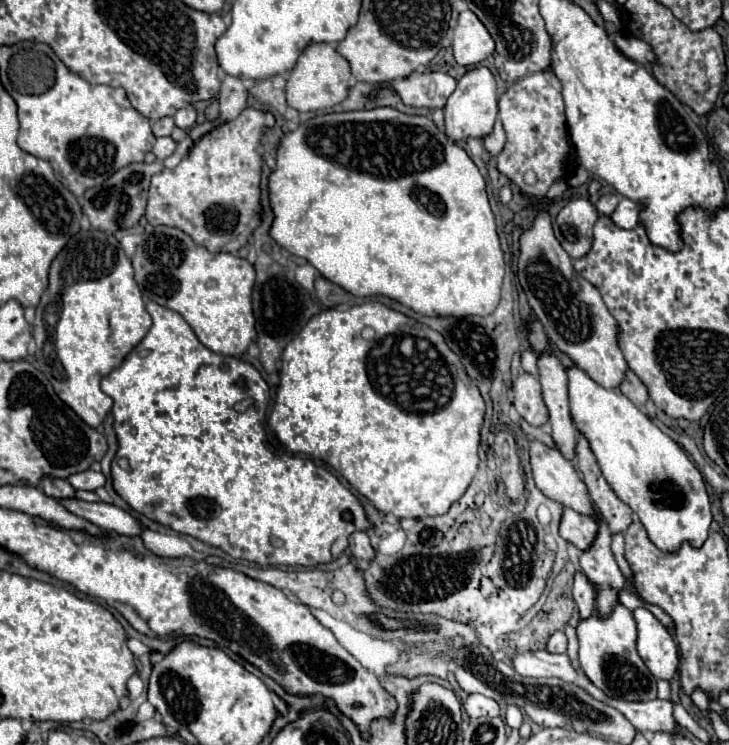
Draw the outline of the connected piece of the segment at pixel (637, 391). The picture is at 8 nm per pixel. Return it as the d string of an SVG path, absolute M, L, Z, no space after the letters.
M632 370L626 372L626 378L624 378L624 382L620 384L620 392L622 392L626 398L630 398L636 406L644 406L646 400L648 400L648 390L646 390L646 386L642 384L642 380L640 380Z

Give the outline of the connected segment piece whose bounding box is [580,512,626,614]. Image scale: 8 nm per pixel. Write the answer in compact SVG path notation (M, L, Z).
M596 512L596 520L598 532L592 546L582 552L580 568L596 588L596 610L600 610L600 614L608 614L608 610L616 606L618 590L626 586L626 580L610 550L612 532L608 530L608 524L600 512Z

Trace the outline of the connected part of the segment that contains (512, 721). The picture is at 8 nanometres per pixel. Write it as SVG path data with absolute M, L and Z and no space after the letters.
M508 706L506 710L506 724L510 728L520 728L522 726L522 712L518 706Z

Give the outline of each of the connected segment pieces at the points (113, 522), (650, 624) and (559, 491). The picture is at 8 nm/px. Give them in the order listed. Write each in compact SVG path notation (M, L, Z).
M62 498L58 502L68 512L96 524L102 530L114 530L118 534L128 534L128 536L140 536L142 532L140 522L118 506L106 502L84 502L80 498Z
M646 608L634 610L638 628L638 654L656 678L670 680L678 670L678 646L672 634Z
M530 440L530 468L532 468L532 478L542 494L560 502L562 506L568 506L580 514L588 514L594 518L592 500L588 498L586 486L584 486L578 470L574 468L572 462L568 462L564 456L560 456L560 452L556 448L550 448L538 440Z

